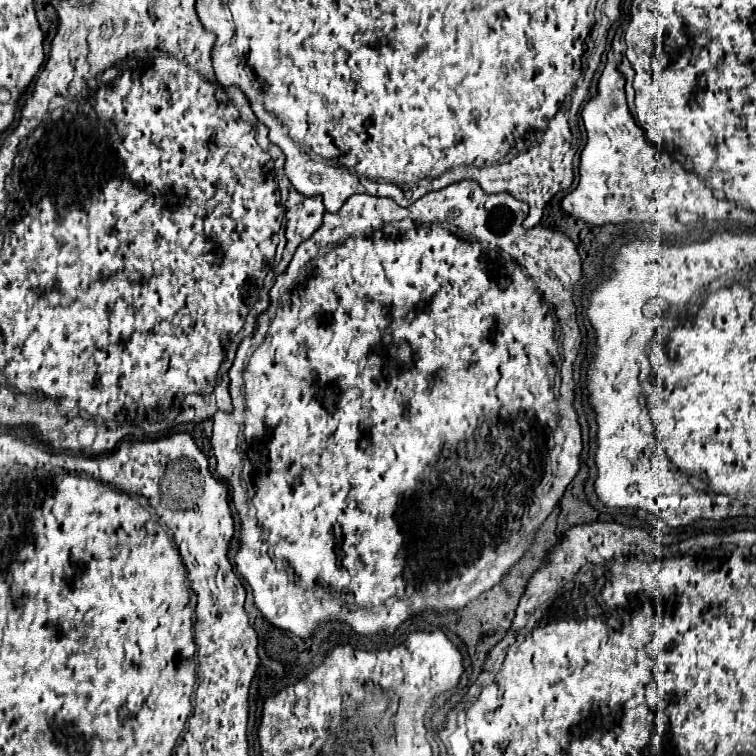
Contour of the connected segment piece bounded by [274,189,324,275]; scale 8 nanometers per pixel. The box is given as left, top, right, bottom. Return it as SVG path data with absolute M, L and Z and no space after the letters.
M296 189L290 191L286 201L286 241L288 243L286 243L282 261L276 265L274 273L280 275L288 267L296 247L320 227L322 215L324 215L324 205L320 195L306 197L306 195L300 195Z

